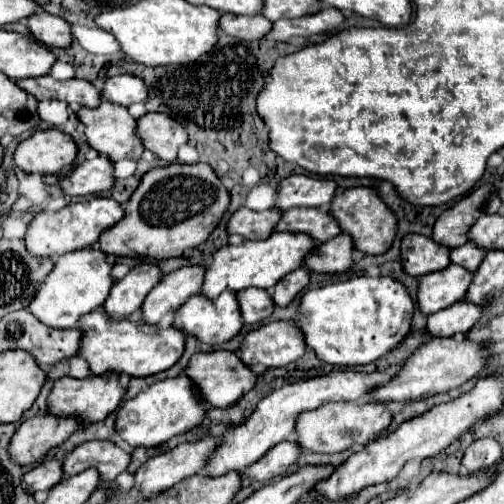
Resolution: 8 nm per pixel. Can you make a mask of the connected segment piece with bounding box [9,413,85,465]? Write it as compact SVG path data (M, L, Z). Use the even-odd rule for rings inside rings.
M53 413L25 419L11 439L9 453L19 465L35 465L47 451L61 445L83 427L79 417L57 417Z

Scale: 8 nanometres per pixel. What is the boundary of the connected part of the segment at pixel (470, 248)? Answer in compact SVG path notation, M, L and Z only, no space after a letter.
M465 243L463 247L455 247L451 251L451 261L463 265L469 271L475 271L483 261L483 257L485 257L485 249L479 247L477 243Z

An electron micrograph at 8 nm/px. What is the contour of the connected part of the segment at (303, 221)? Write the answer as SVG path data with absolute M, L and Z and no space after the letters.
M295 207L289 211L283 211L279 225L275 231L299 231L311 235L317 243L325 243L327 239L333 239L335 235L341 235L339 223L335 219L329 219L329 211L325 209L307 209L307 207Z

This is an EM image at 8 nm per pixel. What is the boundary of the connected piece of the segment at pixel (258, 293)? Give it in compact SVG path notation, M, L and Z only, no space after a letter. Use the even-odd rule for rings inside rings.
M247 289L239 291L239 307L245 323L261 323L271 317L275 309L275 301L271 299L271 293L267 289Z

